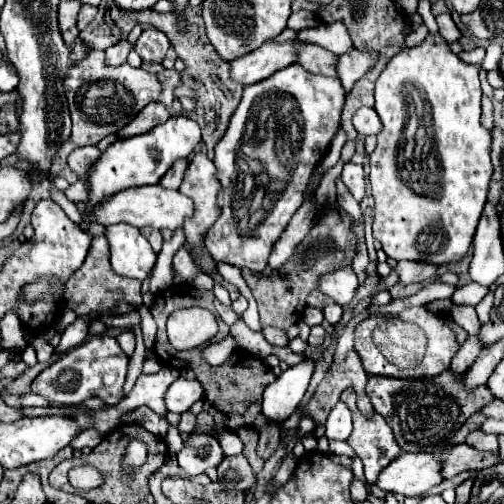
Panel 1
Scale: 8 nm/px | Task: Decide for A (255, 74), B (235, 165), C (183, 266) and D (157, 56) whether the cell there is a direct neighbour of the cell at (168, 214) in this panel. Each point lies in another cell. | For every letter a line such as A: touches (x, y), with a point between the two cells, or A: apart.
A: apart
B: apart
C: apart
D: apart

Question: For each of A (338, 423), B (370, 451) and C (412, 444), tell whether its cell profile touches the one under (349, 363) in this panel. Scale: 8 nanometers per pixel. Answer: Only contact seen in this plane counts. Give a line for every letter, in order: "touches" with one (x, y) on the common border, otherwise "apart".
A: touches (330, 411)
B: touches (353, 391)
C: touches (368, 396)

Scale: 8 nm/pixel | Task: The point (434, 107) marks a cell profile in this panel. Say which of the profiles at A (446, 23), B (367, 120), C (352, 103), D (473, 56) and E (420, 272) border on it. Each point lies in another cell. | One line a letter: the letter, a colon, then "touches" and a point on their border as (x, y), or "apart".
A: touches (443, 37)
B: touches (380, 120)
C: touches (373, 93)
D: touches (467, 62)
E: touches (419, 261)

